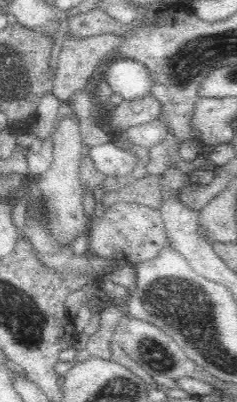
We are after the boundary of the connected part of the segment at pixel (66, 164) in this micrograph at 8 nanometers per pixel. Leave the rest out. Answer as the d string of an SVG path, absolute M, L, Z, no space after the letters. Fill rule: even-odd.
M71 99L63 101L65 105L69 105L73 109L73 115L65 115L61 117L61 121L55 125L55 131L51 135L51 141L55 145L53 149L53 163L49 167L49 171L45 171L39 179L37 179L37 187L41 189L41 193L45 195L47 201L47 221L45 225L49 227L39 227L35 221L25 221L25 227L21 231L21 237L25 237L37 251L41 253L55 253L59 251L59 247L69 245L75 235L89 233L89 223L87 217L83 215L83 187L81 187L81 173L79 173L79 161L81 161L81 149L83 149L83 137L81 137L81 121L75 113L75 105Z

